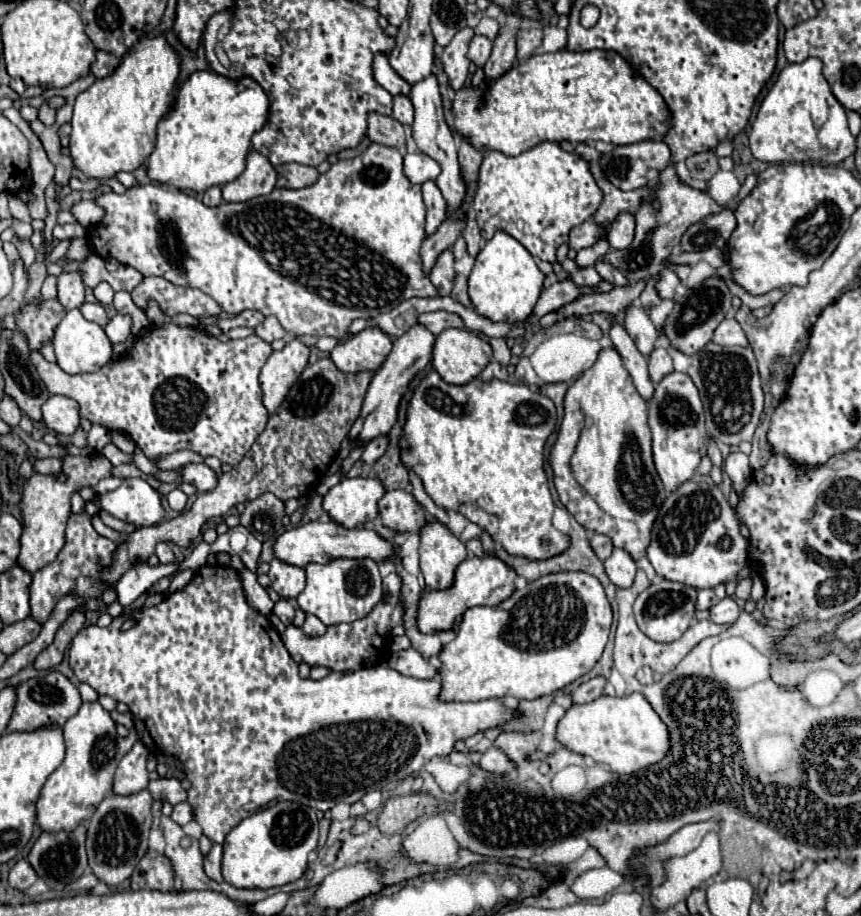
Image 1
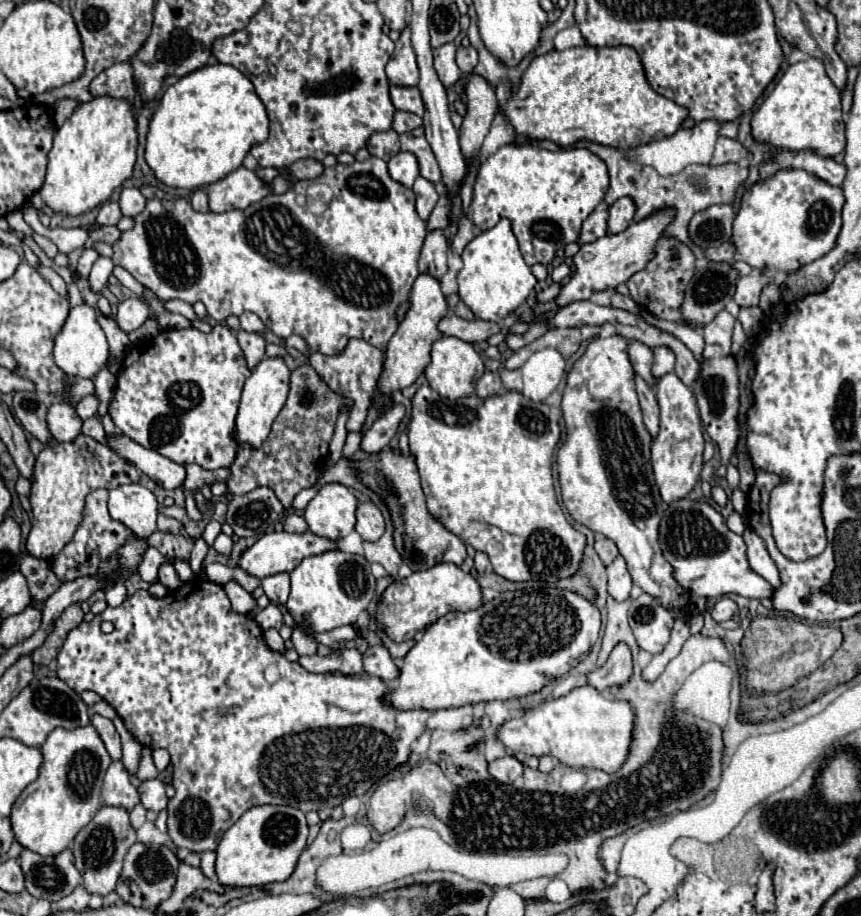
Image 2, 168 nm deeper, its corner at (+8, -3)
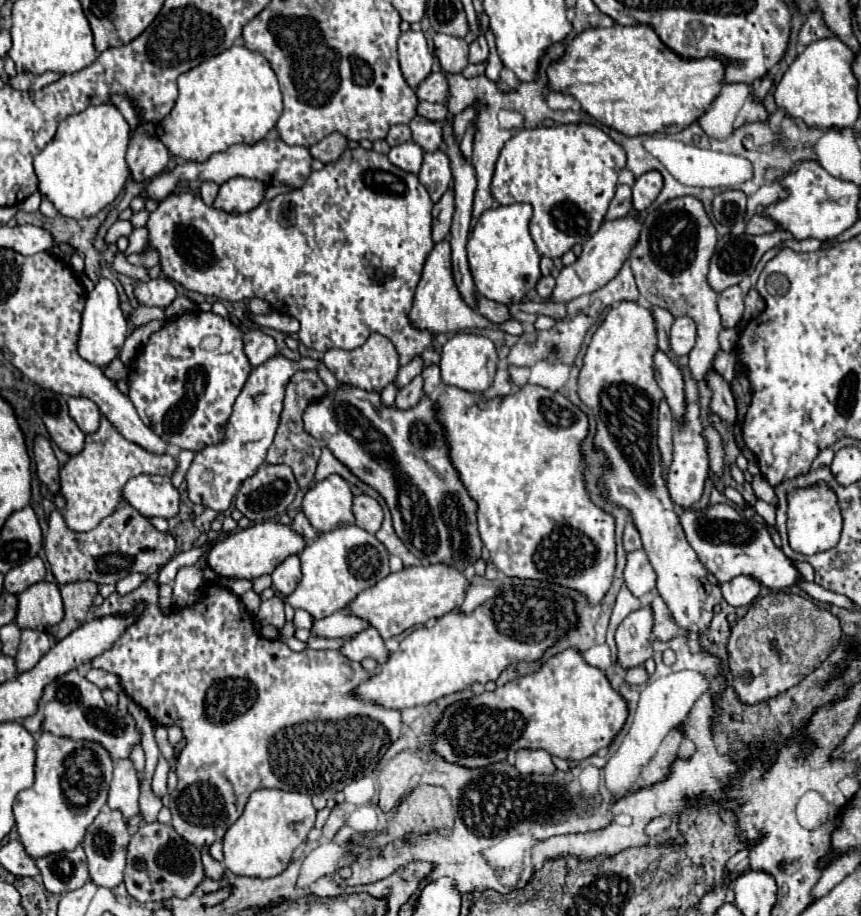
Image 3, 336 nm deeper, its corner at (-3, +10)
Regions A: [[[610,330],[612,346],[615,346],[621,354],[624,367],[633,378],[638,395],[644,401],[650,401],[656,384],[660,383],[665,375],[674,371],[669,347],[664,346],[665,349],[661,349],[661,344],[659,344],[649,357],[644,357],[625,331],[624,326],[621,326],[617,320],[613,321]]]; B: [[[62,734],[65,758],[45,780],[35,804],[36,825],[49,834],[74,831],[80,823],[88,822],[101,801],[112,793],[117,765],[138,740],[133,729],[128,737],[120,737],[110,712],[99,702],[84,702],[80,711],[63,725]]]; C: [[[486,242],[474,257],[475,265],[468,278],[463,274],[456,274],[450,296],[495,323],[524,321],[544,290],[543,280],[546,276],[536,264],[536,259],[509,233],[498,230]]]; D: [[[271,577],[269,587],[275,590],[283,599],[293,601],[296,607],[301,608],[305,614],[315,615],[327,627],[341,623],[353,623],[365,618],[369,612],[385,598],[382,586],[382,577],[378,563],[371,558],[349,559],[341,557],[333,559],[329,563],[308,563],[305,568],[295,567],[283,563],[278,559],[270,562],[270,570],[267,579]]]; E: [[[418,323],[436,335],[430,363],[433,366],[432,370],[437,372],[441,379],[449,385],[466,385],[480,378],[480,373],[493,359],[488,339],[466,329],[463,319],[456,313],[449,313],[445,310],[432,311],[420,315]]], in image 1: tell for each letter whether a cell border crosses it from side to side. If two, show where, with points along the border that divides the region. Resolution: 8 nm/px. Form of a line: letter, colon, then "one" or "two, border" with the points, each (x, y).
A: two, border (648, 357), (648, 375), (655, 384)
B: one
C: two, border (468, 278), (467, 294), (472, 307)
D: two, border (304, 568), (305, 585), (295, 597), (294, 602)
E: two, border (465, 328), (445, 328), (436, 336)

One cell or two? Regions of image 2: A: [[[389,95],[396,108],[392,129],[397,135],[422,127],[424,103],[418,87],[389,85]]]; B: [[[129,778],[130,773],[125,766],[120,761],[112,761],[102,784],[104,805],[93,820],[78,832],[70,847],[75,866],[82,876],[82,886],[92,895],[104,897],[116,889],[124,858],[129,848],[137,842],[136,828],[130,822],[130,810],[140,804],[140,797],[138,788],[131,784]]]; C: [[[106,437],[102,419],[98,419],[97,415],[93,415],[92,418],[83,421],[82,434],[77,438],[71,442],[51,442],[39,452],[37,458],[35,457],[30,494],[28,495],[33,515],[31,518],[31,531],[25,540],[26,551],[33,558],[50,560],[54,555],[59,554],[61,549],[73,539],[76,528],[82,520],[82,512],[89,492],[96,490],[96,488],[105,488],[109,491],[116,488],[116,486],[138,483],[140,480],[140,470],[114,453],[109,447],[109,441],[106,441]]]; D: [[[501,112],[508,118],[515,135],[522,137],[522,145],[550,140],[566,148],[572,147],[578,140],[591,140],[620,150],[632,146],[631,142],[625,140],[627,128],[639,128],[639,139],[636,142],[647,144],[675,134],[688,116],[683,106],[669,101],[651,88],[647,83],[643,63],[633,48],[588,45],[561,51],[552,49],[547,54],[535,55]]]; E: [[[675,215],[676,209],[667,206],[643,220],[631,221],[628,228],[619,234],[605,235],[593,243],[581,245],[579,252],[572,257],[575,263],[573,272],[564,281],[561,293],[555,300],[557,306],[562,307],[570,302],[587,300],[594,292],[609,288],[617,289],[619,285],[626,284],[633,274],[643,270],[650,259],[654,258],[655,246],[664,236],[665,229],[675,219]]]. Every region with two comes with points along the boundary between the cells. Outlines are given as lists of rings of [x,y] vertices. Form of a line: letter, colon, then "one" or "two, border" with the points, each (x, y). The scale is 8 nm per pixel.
A: two, border (396, 110), (411, 111), (421, 117)
B: two, border (104, 805), (119, 805), (129, 811)
C: two, border (82, 434), (88, 435), (108, 447)
D: one
E: one

